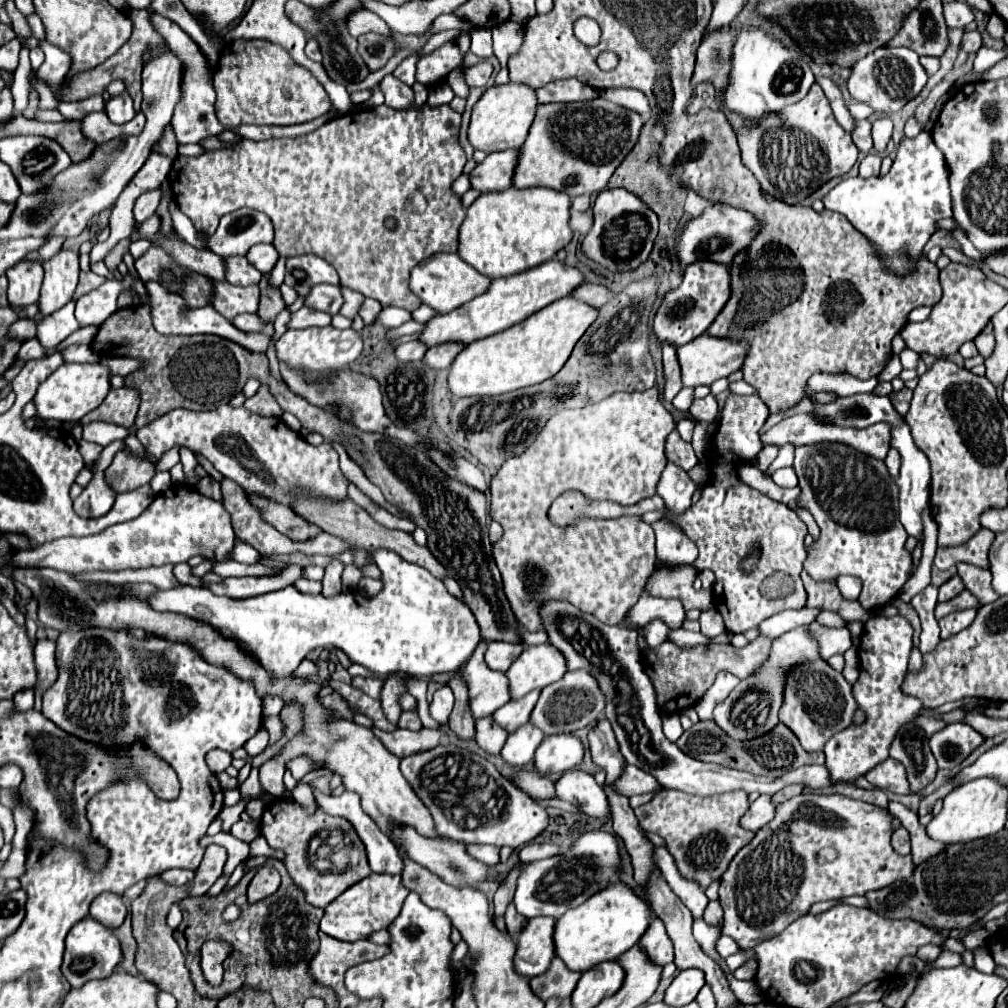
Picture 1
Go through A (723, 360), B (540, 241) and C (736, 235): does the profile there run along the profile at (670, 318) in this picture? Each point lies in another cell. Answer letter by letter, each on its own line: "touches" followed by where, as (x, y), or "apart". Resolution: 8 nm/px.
A: touches (696, 338)
B: apart
C: touches (708, 260)

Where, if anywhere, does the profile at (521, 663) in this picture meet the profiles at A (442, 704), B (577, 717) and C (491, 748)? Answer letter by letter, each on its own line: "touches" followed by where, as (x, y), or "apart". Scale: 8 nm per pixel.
A: apart
B: touches (555, 681)
C: apart

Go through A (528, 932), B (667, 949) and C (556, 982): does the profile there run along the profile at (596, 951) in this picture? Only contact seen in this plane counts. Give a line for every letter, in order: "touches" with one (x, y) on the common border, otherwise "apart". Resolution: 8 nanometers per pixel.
A: touches (553, 938)
B: touches (645, 929)
C: touches (567, 966)

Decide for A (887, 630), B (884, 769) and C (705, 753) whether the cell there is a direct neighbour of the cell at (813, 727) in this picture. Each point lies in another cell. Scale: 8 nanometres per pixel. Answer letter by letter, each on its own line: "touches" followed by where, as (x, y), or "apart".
A: touches (835, 733)
B: apart
C: touches (798, 738)

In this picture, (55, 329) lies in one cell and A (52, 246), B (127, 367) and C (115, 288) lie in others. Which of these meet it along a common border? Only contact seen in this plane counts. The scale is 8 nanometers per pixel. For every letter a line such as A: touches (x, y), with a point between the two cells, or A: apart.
A: apart
B: apart
C: touches (75, 315)

